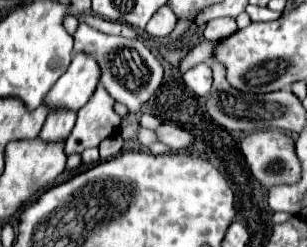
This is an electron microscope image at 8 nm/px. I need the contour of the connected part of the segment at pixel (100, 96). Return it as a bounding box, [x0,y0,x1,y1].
[65,85,121,153]

